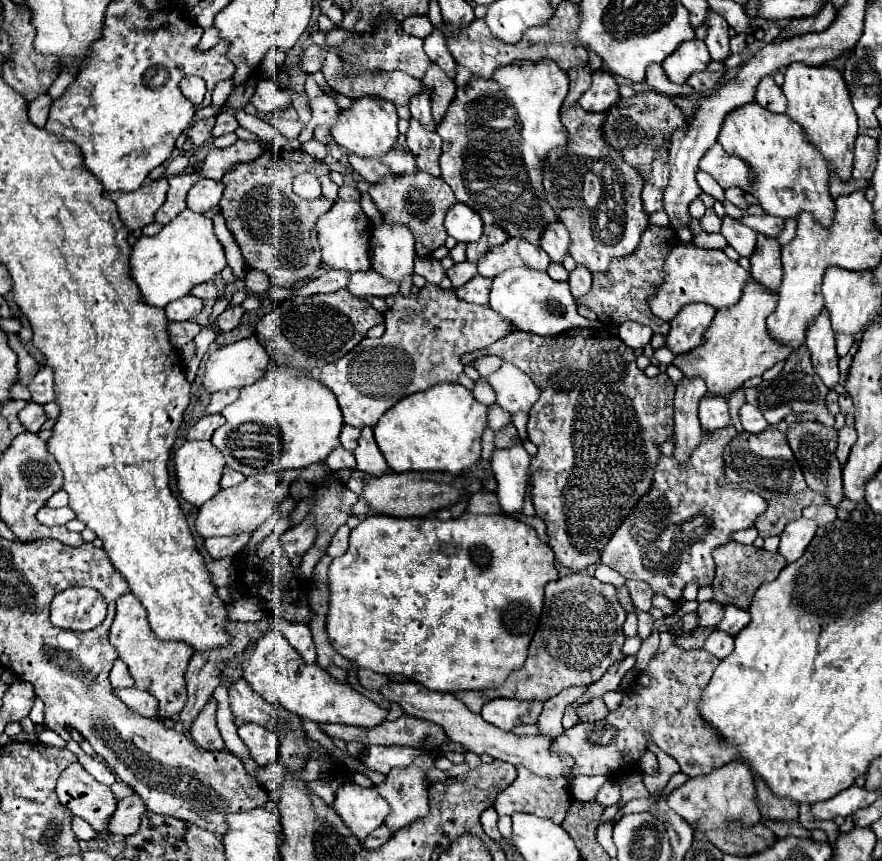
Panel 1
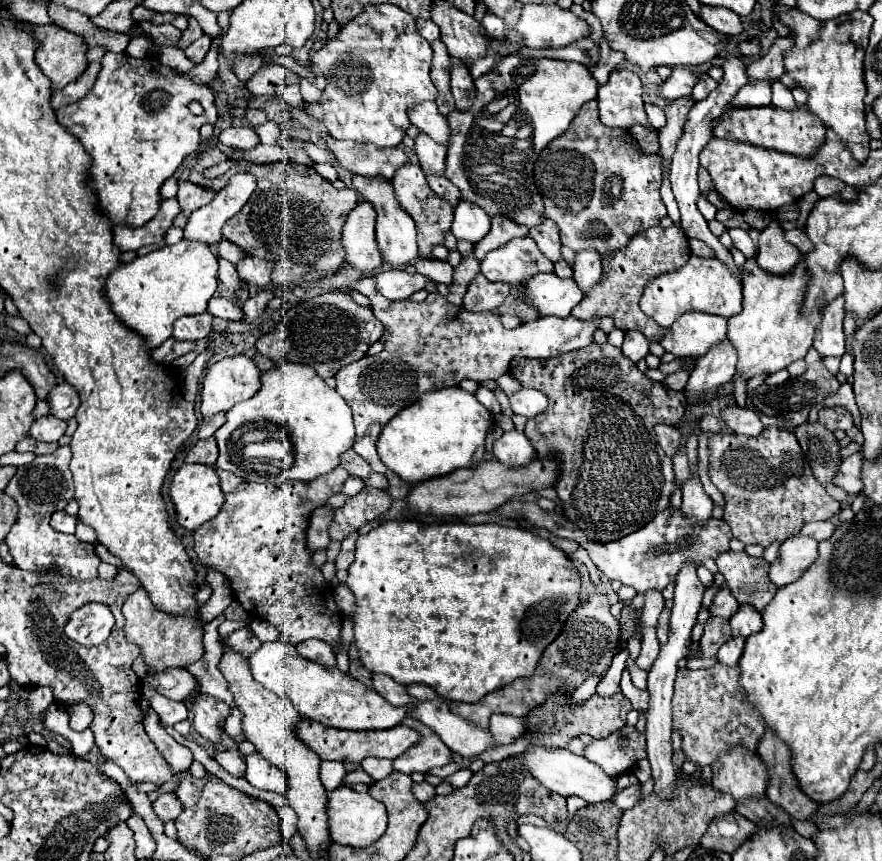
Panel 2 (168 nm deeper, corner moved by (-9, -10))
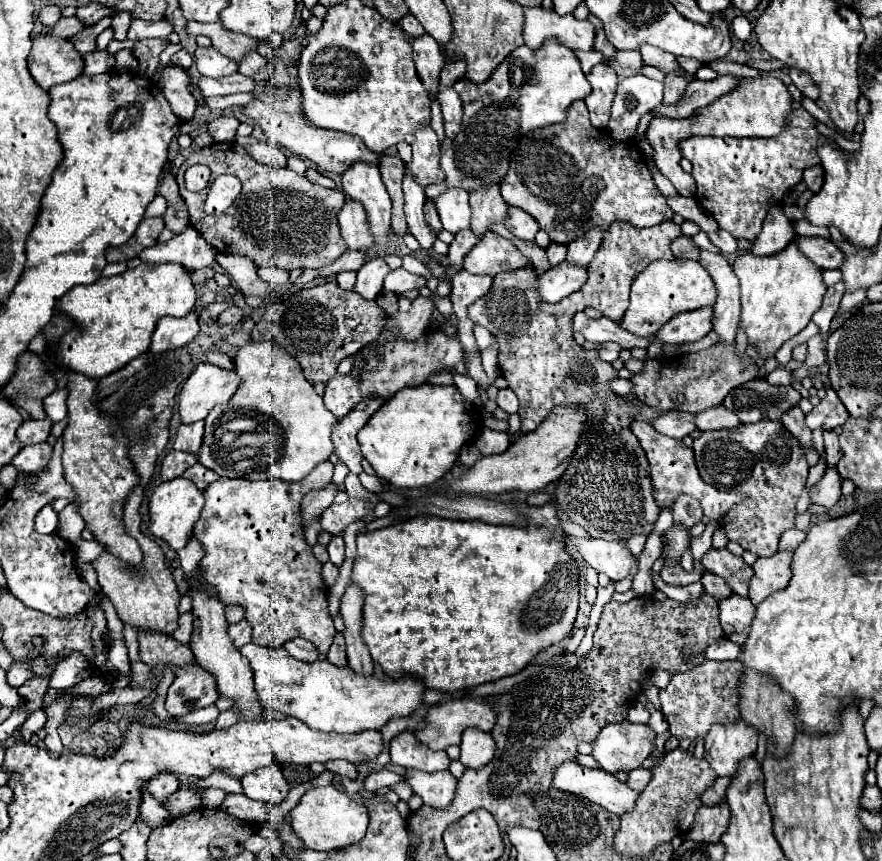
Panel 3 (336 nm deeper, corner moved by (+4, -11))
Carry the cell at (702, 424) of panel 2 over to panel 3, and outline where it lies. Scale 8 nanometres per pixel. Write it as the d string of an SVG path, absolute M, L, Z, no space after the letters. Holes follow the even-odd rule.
M667 411L653 421L653 427L659 433L667 437L675 437L675 439L683 439L685 435L691 435L693 431L697 431L695 415L685 411Z

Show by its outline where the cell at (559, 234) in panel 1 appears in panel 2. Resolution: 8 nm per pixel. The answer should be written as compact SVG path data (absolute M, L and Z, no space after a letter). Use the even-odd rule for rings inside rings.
M544 218L544 222L530 228L530 238L534 238L534 242L538 244L546 258L550 258L552 262L560 260L560 234L556 222Z

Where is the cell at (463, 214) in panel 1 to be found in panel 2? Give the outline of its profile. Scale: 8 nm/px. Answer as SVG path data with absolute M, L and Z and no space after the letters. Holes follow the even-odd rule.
M460 200L460 204L454 210L454 222L452 222L452 232L460 240L468 240L472 244L480 242L490 230L490 216L486 210L482 210L474 202Z

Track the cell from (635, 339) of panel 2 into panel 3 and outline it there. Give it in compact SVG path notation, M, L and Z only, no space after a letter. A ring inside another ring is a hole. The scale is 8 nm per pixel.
M605 343L605 345L601 345L601 349L599 349L599 357L601 357L603 361L613 363L615 359L619 359L619 351L621 351L621 345L617 345L617 343Z

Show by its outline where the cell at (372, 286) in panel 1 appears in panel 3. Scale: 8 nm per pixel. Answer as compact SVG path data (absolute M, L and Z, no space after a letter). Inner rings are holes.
M403 267L397 271L389 271L389 275L385 277L385 291L391 291L395 295L403 295L411 289L421 289L425 285L425 279L419 275L413 275L409 271L405 271Z

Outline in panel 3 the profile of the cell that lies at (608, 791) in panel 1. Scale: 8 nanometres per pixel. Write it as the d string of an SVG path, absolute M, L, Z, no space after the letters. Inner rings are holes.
M639 767L639 769L633 769L633 771L629 771L629 777L627 777L627 787L631 787L633 791L637 791L637 793L641 793L643 789L645 789L645 785L649 783L649 779L651 779L651 771L649 769L643 769L643 767Z

